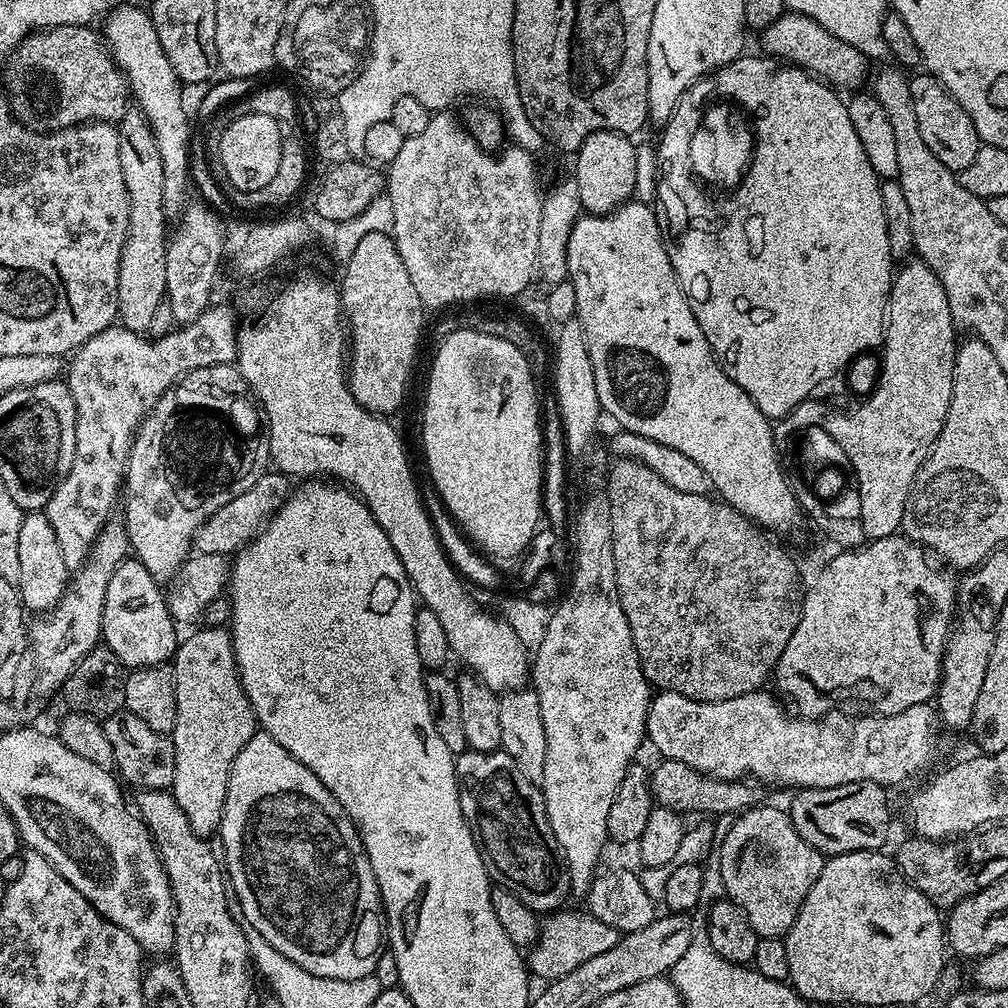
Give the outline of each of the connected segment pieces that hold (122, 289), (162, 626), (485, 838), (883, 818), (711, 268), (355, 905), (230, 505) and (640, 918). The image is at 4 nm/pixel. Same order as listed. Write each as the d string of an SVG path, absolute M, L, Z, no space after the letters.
M130 108L118 122L119 157L122 176L126 181L130 202L130 226L127 228L126 242L123 244L119 262L118 294L116 311L123 327L132 332L147 333L150 322L158 306L166 298L166 248L168 229L164 214L162 189L165 179L162 173L162 158L152 127L143 112Z
M137 558L124 559L116 567L106 586L106 606L102 610L102 640L107 648L114 650L125 669L164 666L175 657L178 624L166 599L166 592L162 589L164 588Z
M465 750L455 757L456 761L456 785L458 786L458 794L460 795L460 809L464 815L464 820L468 827L472 830L472 836L476 840L476 845L480 851L482 862L488 871L488 879L493 885L510 890L517 898L528 908L537 914L551 914L561 907L560 904L564 899L569 899L570 889L568 886L568 866L564 863L564 855L560 853L558 846L558 838L554 838L554 830L550 830L550 822L546 814L546 806L544 805L543 791L537 785L530 782L530 778L526 778L526 774L522 774L522 770L518 770L518 766L514 766L514 758L510 758L503 752L473 752Z
M846 782L829 788L799 789L790 807L794 830L798 830L802 839L825 857L883 849L888 840L888 823L892 820L888 796L884 792L887 792L885 785L874 782Z
M767 54L759 55L737 56L715 72L694 81L680 95L680 103L663 125L664 133L658 143L658 164L662 169L658 176L658 204L664 207L662 220L666 225L666 247L672 269L716 361L752 399L754 406L758 406L769 421L777 422L790 415L819 384L838 375L855 356L883 345L894 261L887 242L886 214L880 193L882 180L870 166L866 150L862 150L862 142L858 142L858 134L854 134L854 122L847 103L840 101L841 93L802 68L777 62Z
M256 731L250 738L250 742L242 746L238 758L234 758L218 839L223 848L222 860L226 865L226 876L234 893L235 903L236 900L240 903L239 915L251 931L262 934L262 938L266 938L266 942L270 942L270 946L274 946L278 954L286 954L290 962L302 966L302 970L310 970L310 974L318 974L322 978L357 980L375 973L376 963L386 944L386 917L384 903L380 900L378 882L374 878L374 870L370 866L370 858L366 854L362 838L356 833L355 824L345 814L344 807L336 801L334 794L330 794L330 790L326 790L326 786L322 786L322 782L318 782L315 774L306 770L306 766L302 766L298 758L294 758L285 748L278 746L278 742L274 742L269 732Z
M268 470L250 490L239 494L232 502L227 502L216 513L209 515L194 537L194 548L197 553L214 552L217 554L235 554L260 531L268 517L284 503L289 495L289 479L279 470Z
M639 843L605 847L604 852L600 855L600 861L596 863L596 873L586 897L586 903L588 903L586 908L590 915L598 918L598 922L606 922L606 926L614 926L614 930L621 934L642 930L646 926L650 926L658 915L657 901L652 900L650 894L646 894L640 881L640 872L637 871L639 855Z

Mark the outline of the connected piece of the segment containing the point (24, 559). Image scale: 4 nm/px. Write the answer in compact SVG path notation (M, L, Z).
M47 511L27 513L22 522L22 530L18 530L18 570L20 579L18 581L18 591L20 603L24 605L29 613L47 614L55 608L56 603L64 597L64 589L70 583L70 569L66 562L62 562L62 550L58 546L58 537L54 534L54 526L50 526Z

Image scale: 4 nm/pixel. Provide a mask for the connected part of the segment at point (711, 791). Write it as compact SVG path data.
M661 759L656 769L651 769L650 783L653 801L661 808L672 812L687 814L687 812L713 812L713 817L720 817L728 812L739 814L755 805L761 789L751 783L739 780L717 780L704 772L686 766L686 762Z

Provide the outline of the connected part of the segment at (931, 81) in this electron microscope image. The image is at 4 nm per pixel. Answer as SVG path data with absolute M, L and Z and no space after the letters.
M927 74L912 76L908 81L910 98L914 102L914 118L918 118L918 131L922 134L922 142L930 146L934 158L942 162L951 172L959 174L978 154L982 141L974 122L970 122L970 114L958 106L956 99L944 89L942 82Z

